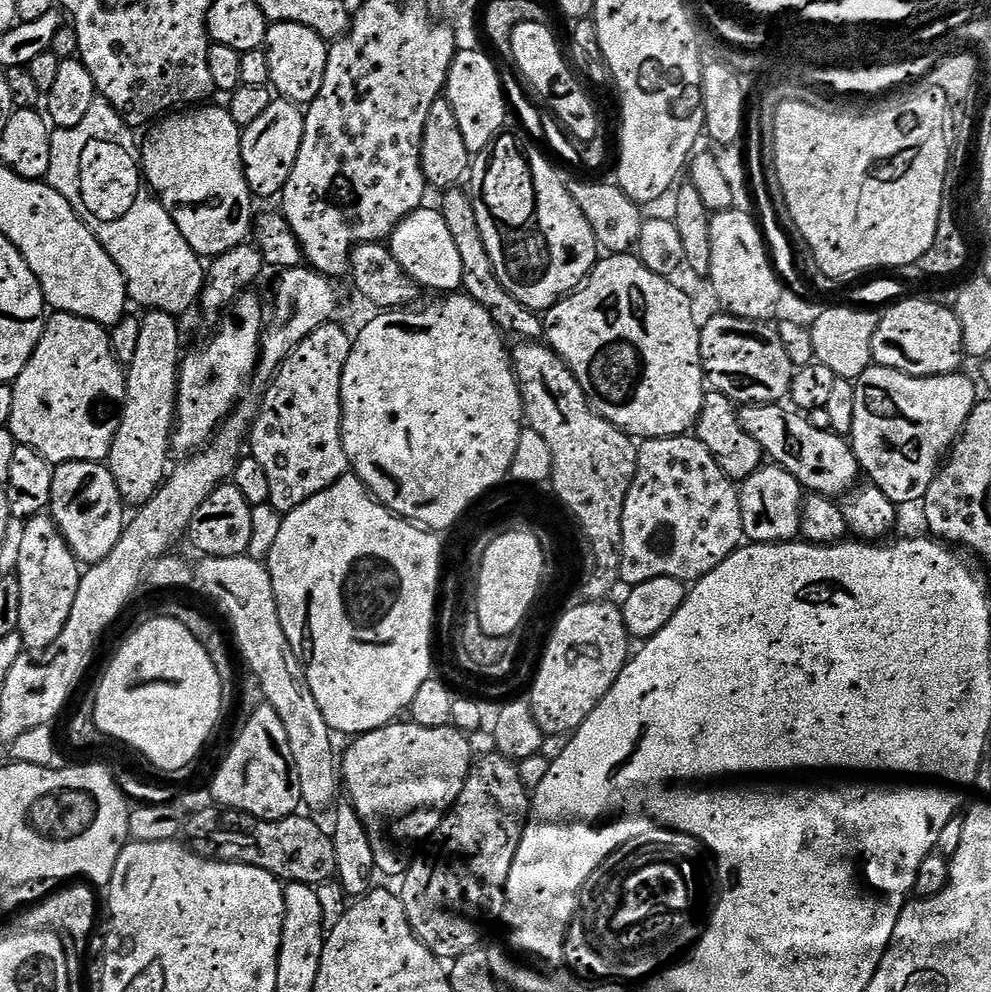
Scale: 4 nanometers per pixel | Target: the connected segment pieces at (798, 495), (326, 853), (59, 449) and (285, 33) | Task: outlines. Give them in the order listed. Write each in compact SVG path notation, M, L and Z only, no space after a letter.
M771 462L750 474L739 485L742 526L745 537L753 544L787 542L800 536L800 511L804 506L805 489L785 468Z
M293 813L284 819L259 821L252 842L234 842L223 850L221 857L228 862L252 865L285 883L306 884L312 887L331 881L337 872L337 859L331 835L313 817Z
M53 311L47 317L44 333L34 350L34 354L30 358L30 362L26 362L22 374L18 374L18 378L12 384L12 409L10 410L10 418L6 427L14 434L17 444L30 446L38 454L42 454L42 458L46 458L48 463L53 466L65 464L66 462L74 462L75 460L107 461L108 455L110 454L110 446L114 442L114 434L120 425L120 411L124 408L127 381L128 377L126 375L125 365L118 362L118 358L112 349L112 338L109 329L105 325L94 322L93 320L87 320L81 316L75 316L69 312Z
M273 23L268 29L266 51L270 62L270 84L283 99L307 106L318 98L322 78L326 78L329 41L301 24Z

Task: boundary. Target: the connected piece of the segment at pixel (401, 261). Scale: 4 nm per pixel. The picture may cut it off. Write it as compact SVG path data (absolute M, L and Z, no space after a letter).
M421 206L396 225L390 237L390 247L394 258L404 272L414 278L421 289L433 288L436 294L452 294L462 285L462 257L450 229L446 227L446 218L435 208Z

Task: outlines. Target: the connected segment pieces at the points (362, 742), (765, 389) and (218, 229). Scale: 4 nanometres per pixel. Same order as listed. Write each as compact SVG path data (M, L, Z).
M393 722L373 732L363 732L342 752L342 788L347 799L358 810L366 830L370 834L370 846L374 846L374 862L377 873L383 876L403 877L409 861L404 860L404 848L411 840L424 840L435 836L449 808L456 803L458 794L466 782L474 763L468 736L459 729L427 728L411 722Z
M717 314L712 317L710 322L707 322L700 330L700 361L704 367L704 375L707 383L713 389L722 394L729 396L737 405L743 406L746 404L775 404L783 401L785 397L792 391L792 378L794 375L794 365L790 362L790 354L786 354L786 346L782 346L782 338L780 337L779 327L773 326L771 323L762 320L747 320L746 317L734 316L731 314Z
M208 106L176 110L153 123L150 128L152 133L142 140L140 163L149 188L170 214L170 218L174 218L174 226L182 230L182 238L190 242L190 246L201 258L215 258L249 239L254 228L254 197L244 173L241 128L234 122L234 118L230 118L227 107L204 107Z

